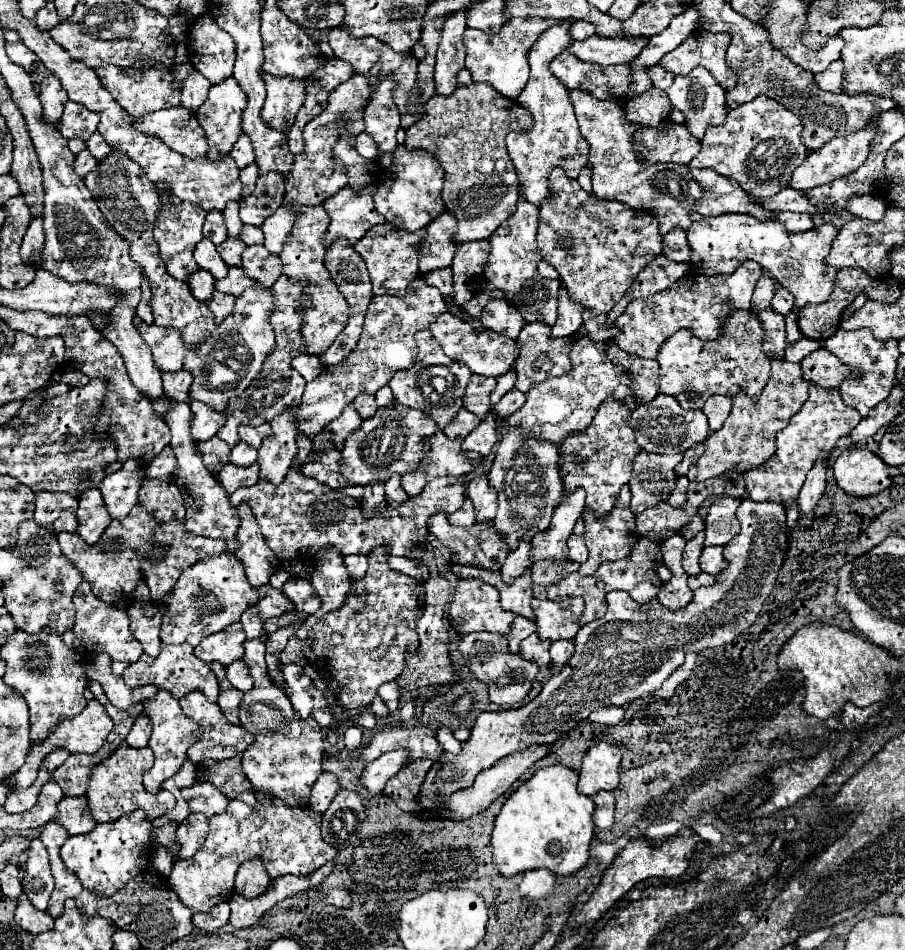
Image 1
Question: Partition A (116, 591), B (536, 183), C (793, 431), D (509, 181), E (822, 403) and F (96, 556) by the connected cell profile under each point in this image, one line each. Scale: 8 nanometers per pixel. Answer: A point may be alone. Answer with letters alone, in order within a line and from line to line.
A F
B
C E
D

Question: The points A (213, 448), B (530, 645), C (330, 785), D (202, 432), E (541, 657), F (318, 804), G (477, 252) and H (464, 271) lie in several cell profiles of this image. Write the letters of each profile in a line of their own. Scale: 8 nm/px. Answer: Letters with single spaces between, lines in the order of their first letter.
A
B E
C F
D
G H

